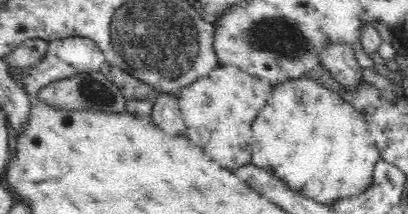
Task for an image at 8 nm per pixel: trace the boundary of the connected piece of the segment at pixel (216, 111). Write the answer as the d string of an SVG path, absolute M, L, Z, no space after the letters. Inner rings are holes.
M218 66L207 77L178 89L178 105L185 132L223 169L237 173L243 165L252 163L250 125L259 109L269 101L272 89L273 85L266 80L247 76L237 68Z

